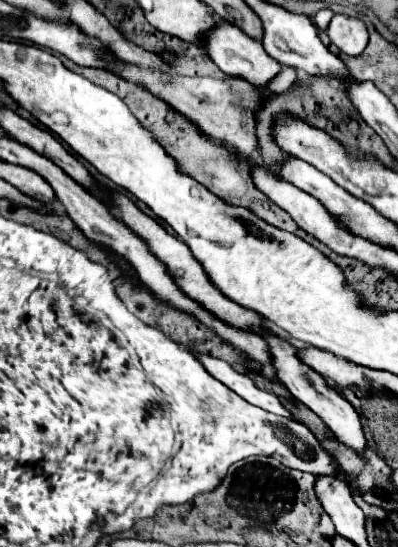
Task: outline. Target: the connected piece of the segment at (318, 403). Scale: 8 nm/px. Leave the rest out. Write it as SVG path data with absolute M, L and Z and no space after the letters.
M264 337L272 349L272 363L276 367L276 377L288 387L288 391L302 401L308 409L312 409L336 435L336 439L340 443L344 443L346 447L354 449L356 453L364 453L368 449L368 439L364 435L364 427L360 421L358 411L344 399L340 397L340 393L332 393L332 389L324 389L324 385L328 385L326 379L322 379L318 373L312 373L312 369L308 369L306 365L300 365L300 361L296 361L296 355L292 353L292 345L288 345L288 341L280 341L280 337Z

